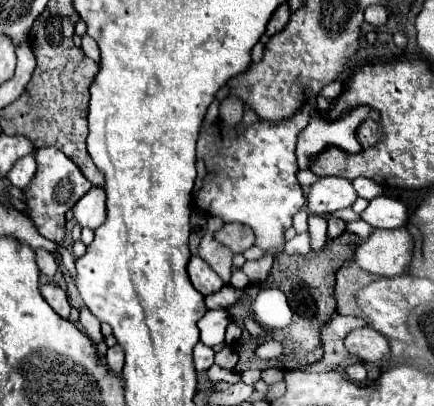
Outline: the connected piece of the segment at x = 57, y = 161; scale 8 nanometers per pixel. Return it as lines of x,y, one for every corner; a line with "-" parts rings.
44,147
44,149
36,149
34,153
36,157
36,177
30,185
30,189
26,189
26,203
30,207
30,219
34,221
36,229
50,241
62,241
64,239
64,223
66,223
66,211
72,209
72,205
84,197
92,185
90,181
80,173
80,169
56,147

